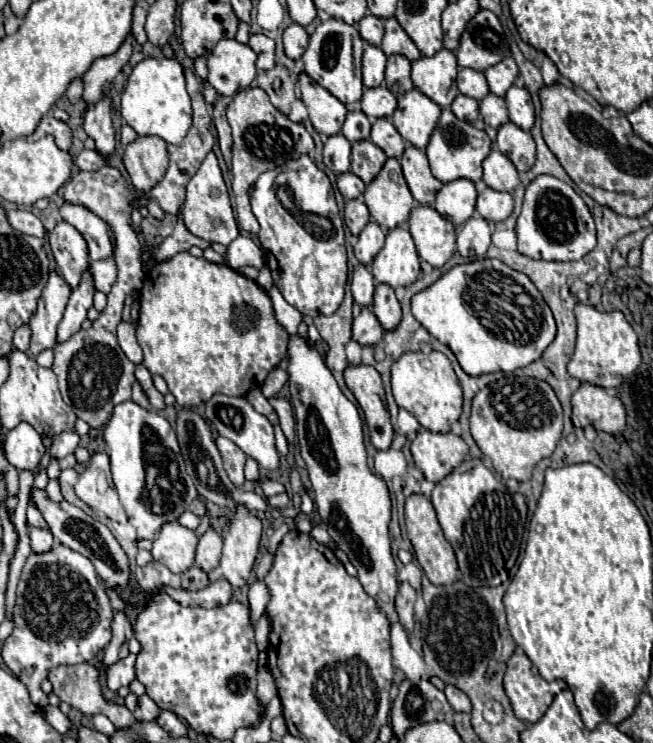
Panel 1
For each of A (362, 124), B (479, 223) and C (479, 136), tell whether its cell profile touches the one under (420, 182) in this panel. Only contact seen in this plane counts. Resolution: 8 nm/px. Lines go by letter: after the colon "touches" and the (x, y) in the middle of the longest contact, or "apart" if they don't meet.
A: apart
B: apart
C: touches (431, 169)

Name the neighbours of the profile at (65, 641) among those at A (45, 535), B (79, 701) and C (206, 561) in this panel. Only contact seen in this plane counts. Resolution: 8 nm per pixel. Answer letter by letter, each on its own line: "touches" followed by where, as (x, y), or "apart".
A: touches (44, 551)
B: touches (69, 664)
C: apart

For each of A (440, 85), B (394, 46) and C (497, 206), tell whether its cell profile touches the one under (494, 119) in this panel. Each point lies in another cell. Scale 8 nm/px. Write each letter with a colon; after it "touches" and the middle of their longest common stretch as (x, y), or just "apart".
A: apart
B: apart
C: apart

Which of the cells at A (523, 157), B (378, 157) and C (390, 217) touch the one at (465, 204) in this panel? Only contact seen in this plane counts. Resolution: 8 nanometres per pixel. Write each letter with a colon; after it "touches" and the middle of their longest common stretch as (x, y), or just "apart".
A: apart
B: apart
C: apart

